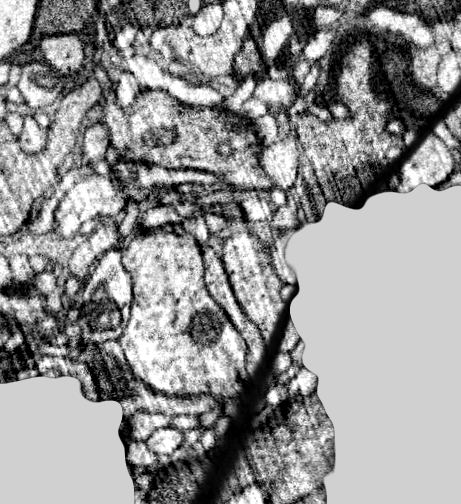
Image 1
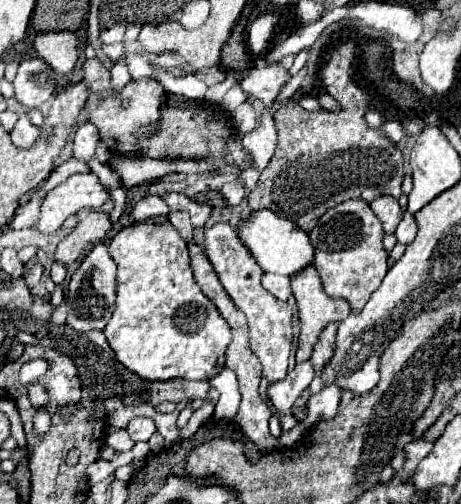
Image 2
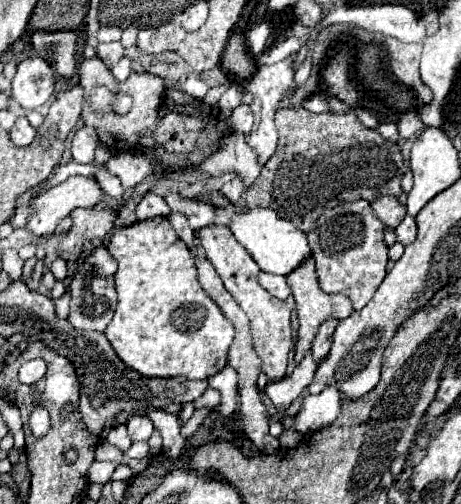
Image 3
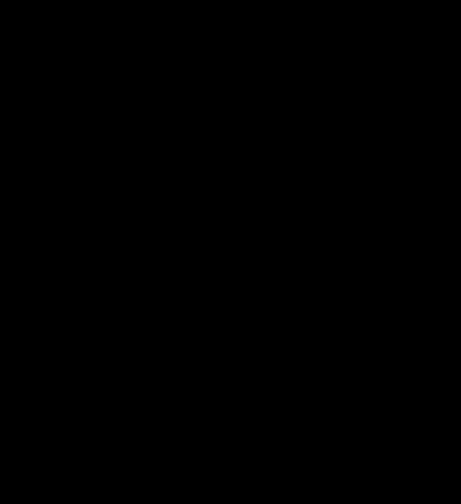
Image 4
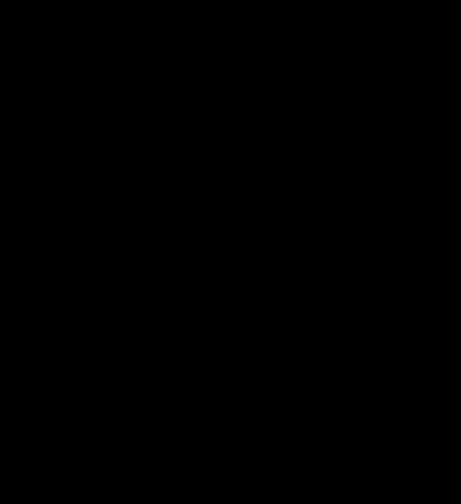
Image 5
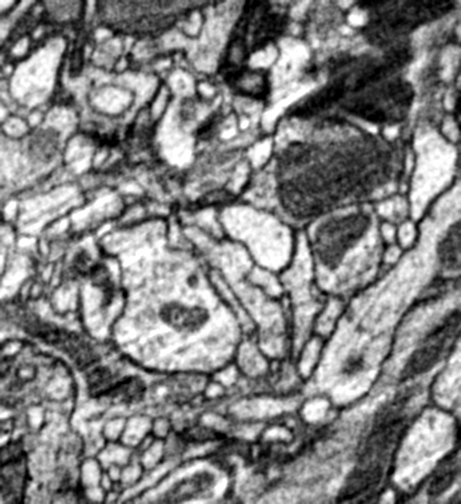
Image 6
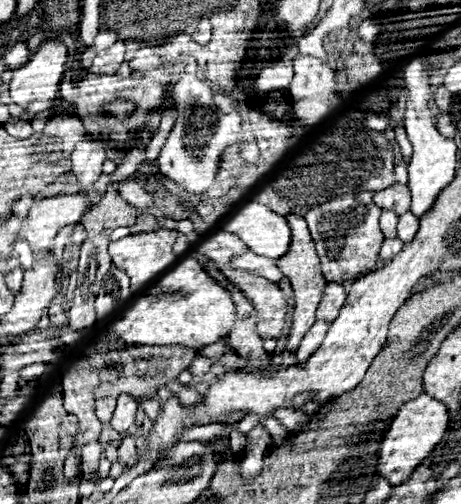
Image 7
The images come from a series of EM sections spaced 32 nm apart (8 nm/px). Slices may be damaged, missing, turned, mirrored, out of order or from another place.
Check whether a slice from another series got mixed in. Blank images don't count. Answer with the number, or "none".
none

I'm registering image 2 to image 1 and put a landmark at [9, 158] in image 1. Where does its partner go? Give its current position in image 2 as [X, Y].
[3, 154]

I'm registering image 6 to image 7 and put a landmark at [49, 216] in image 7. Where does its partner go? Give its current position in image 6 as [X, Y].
[36, 211]

